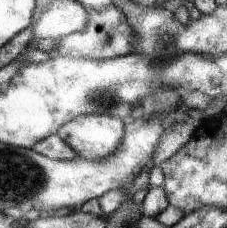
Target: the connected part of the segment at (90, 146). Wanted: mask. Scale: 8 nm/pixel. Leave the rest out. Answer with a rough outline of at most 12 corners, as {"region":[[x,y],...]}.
{"region":[[83,114],[58,134],[79,158],[114,158],[127,121]]}

